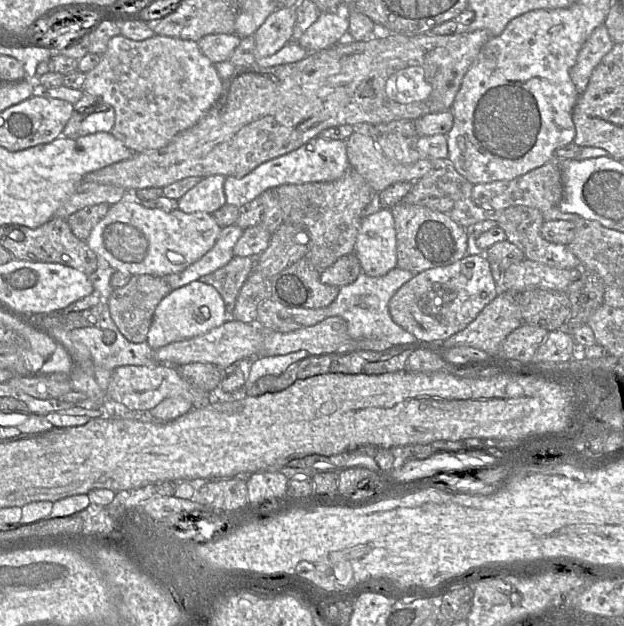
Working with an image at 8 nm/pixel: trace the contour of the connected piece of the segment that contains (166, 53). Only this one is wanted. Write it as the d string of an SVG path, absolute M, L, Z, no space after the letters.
M121 34L112 37L97 66L85 75L83 93L98 97L114 109L115 122L110 133L134 153L168 145L178 134L206 115L223 88L223 80L215 64L201 52L196 41L156 34L143 41L134 41Z

